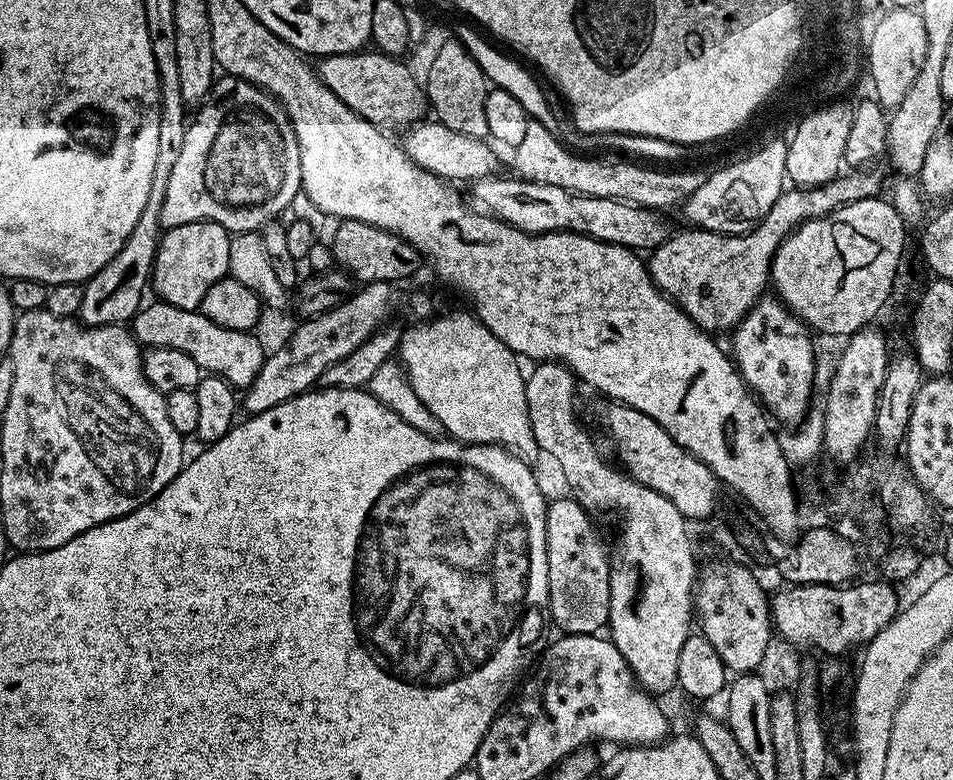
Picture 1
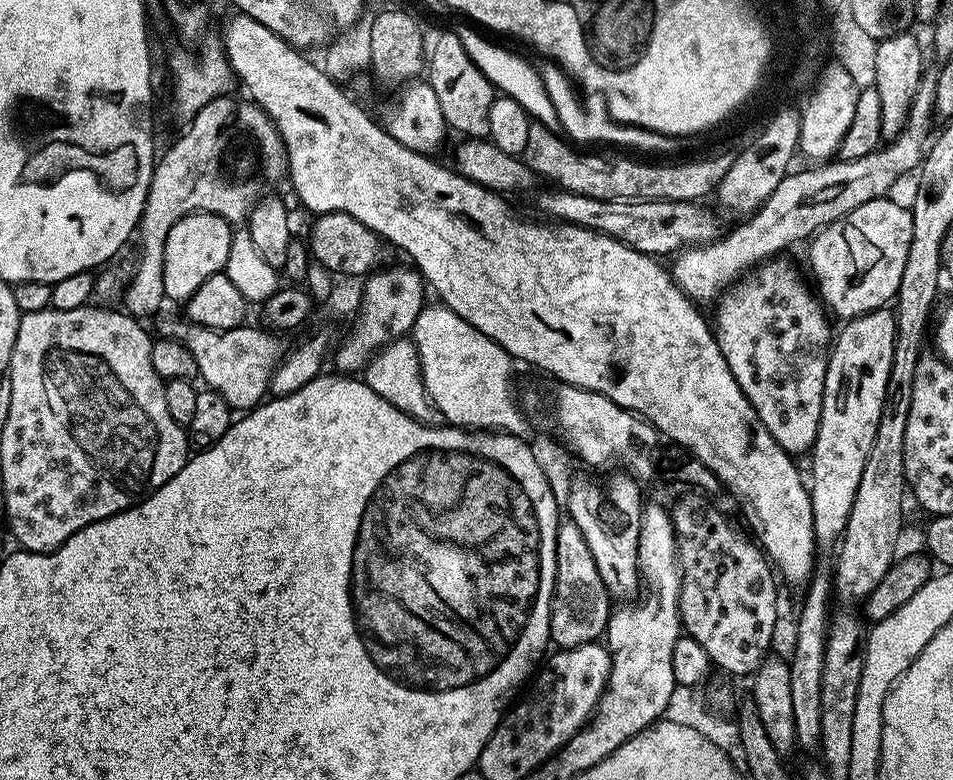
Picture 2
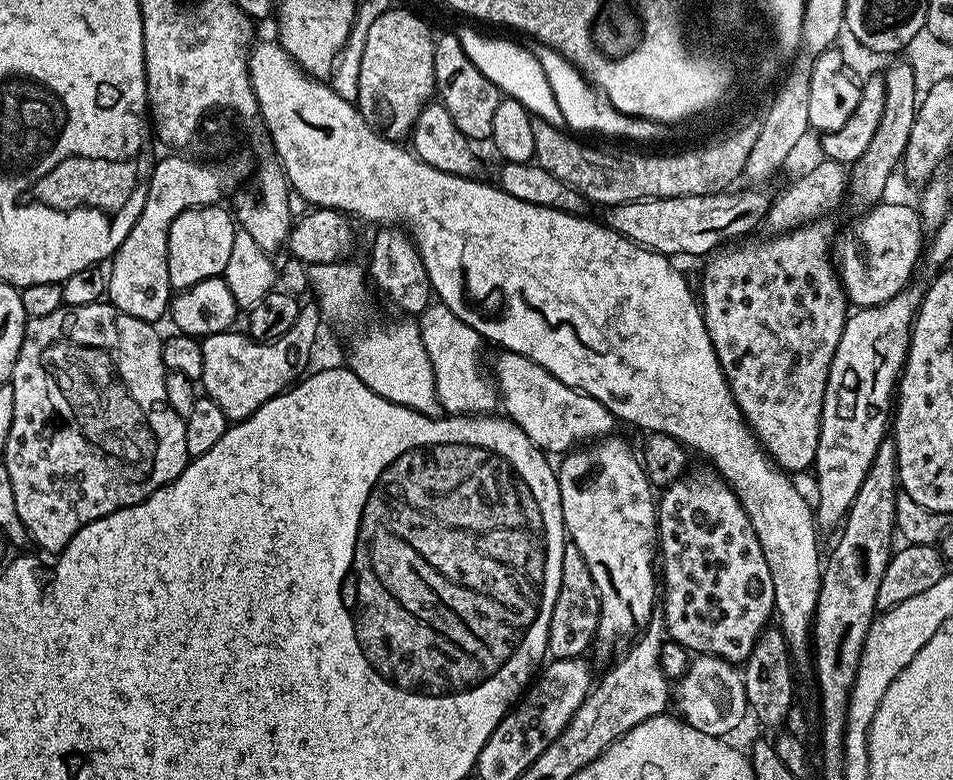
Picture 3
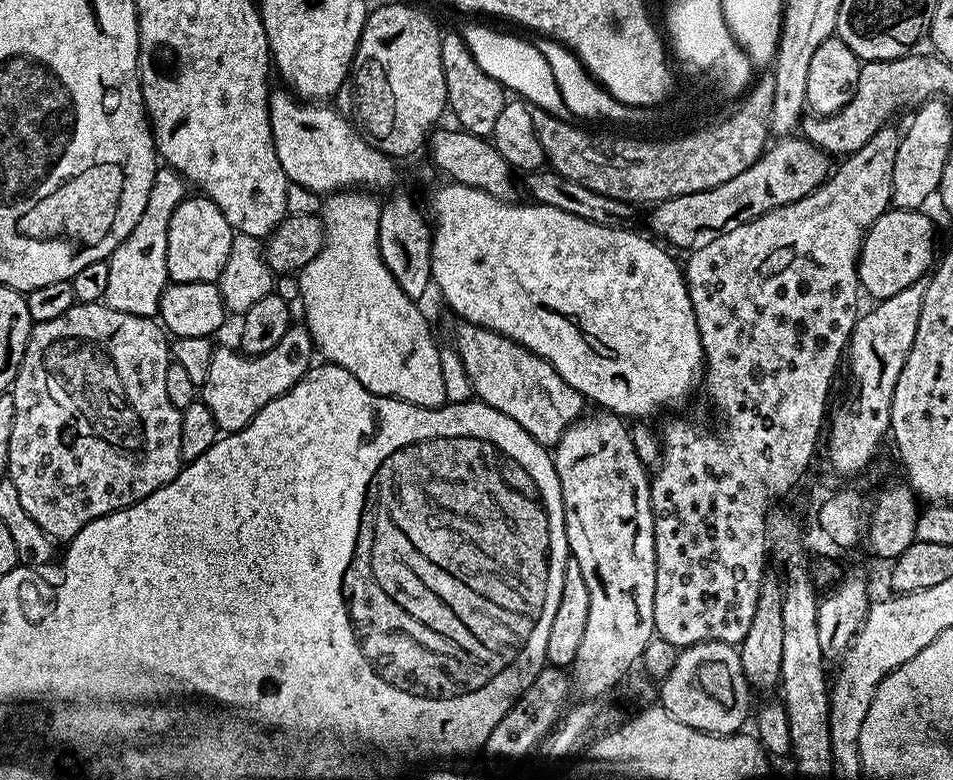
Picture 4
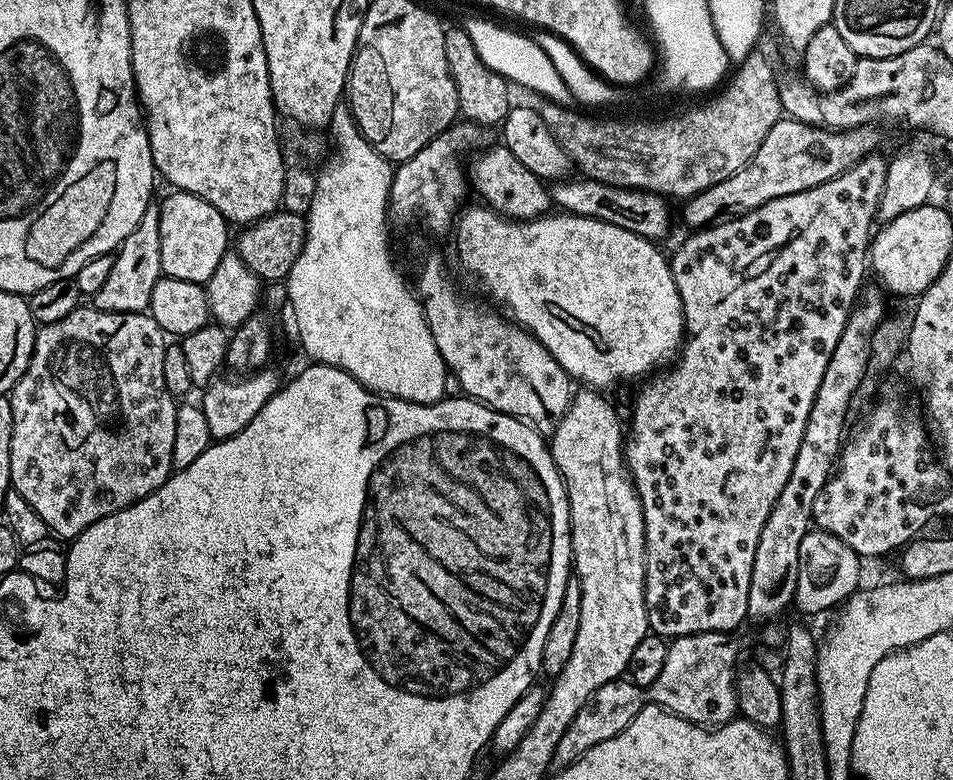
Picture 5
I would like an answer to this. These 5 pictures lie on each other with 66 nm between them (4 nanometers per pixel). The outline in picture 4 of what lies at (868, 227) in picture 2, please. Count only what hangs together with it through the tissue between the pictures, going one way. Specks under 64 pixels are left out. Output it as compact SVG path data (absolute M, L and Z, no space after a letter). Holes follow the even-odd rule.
M896 208L883 212L860 247L860 286L877 301L904 290L933 267L932 220L920 210Z

